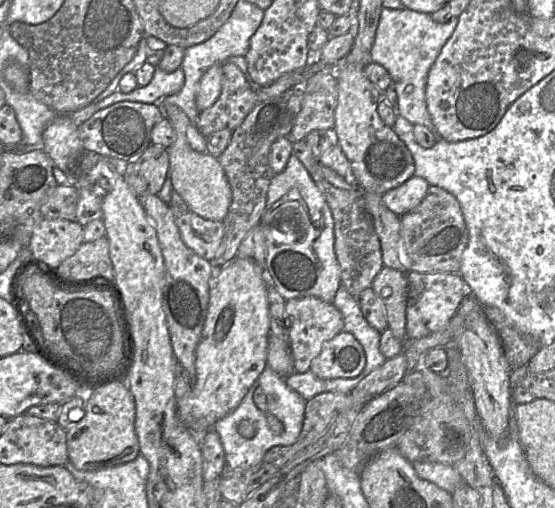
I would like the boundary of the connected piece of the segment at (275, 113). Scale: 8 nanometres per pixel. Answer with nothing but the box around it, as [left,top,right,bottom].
[210,87,304,269]

